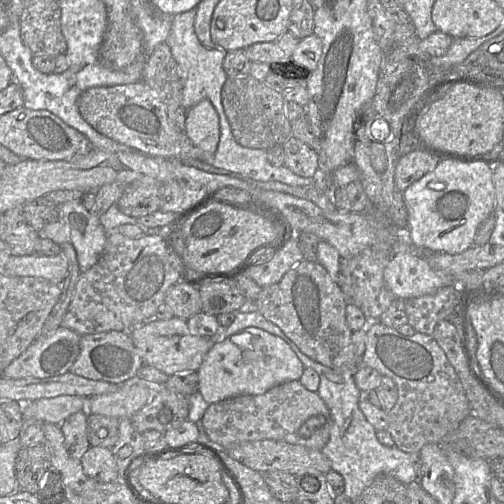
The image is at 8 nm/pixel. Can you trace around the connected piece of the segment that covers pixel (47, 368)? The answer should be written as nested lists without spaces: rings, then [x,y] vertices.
[[[60,326],[55,331],[40,334],[35,341],[4,370],[3,377],[7,379],[49,378],[69,372],[80,353],[81,336],[75,331]]]

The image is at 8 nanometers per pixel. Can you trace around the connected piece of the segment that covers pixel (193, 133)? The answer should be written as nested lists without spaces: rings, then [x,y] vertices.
[[[208,99],[188,109],[184,132],[194,145],[205,152],[215,153],[220,138],[219,116]]]

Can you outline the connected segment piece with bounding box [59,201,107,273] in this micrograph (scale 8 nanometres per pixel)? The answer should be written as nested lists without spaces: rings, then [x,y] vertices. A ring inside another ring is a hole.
[[[71,201],[59,206],[60,220],[69,233],[69,243],[73,246],[80,273],[94,266],[101,257],[106,232],[97,216],[88,211],[82,201]]]

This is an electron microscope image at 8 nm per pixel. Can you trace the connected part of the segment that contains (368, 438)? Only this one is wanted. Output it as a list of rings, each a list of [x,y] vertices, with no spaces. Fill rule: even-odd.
[[[259,311],[237,312],[233,323],[229,327],[219,325],[216,333],[210,338],[211,343],[212,345],[221,343],[231,335],[249,327],[260,328],[280,337],[291,347],[305,368],[311,368],[318,373],[320,384],[317,394],[325,402],[332,418],[329,440],[321,451],[329,460],[331,470],[339,473],[344,479],[343,495],[345,497],[350,501],[355,501],[380,474],[391,475],[406,486],[415,482],[413,463],[420,461],[418,454],[403,452],[395,445],[387,447],[378,441],[376,429],[367,421],[359,408],[361,391],[354,381],[356,370],[335,370],[310,359],[300,351],[296,344],[278,326],[268,321]]]

